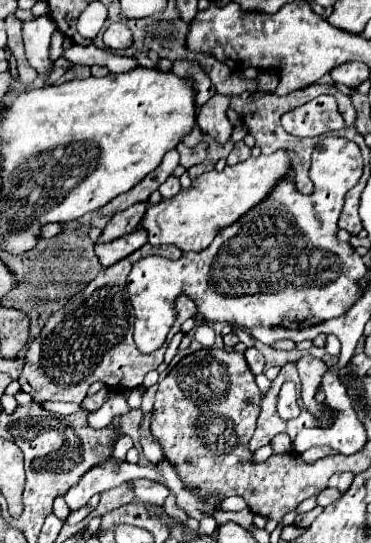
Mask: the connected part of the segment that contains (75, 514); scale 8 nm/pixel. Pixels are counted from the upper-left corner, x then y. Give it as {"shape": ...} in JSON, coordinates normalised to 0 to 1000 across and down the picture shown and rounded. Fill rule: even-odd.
{"shape":[[[256,912],[256,915],[245,915],[245,923],[229,930],[229,934],[213,934],[213,937],[202,937],[202,941],[191,941],[186,948],[181,948],[181,959],[175,963],[186,963],[186,967],[208,967],[208,963],[218,963],[256,934],[267,930],[267,912]]]}

